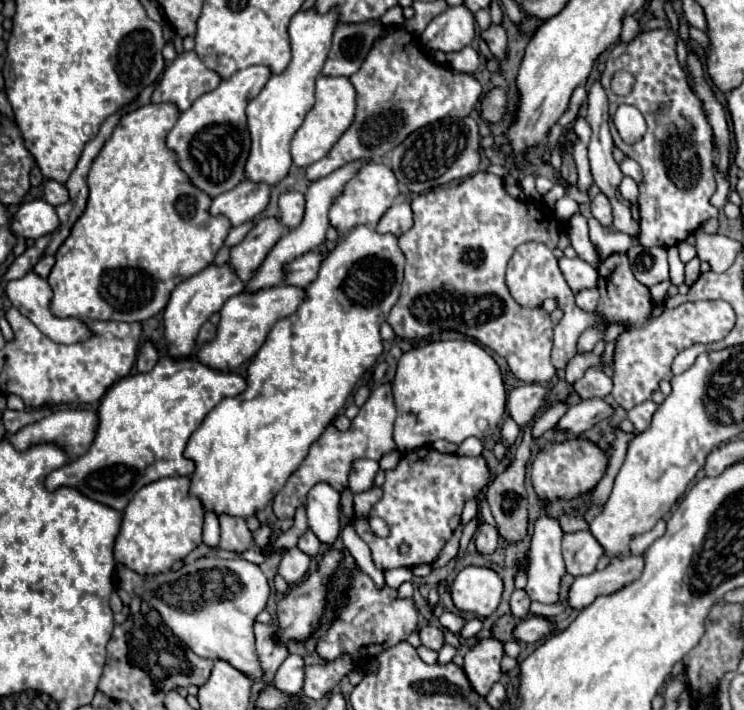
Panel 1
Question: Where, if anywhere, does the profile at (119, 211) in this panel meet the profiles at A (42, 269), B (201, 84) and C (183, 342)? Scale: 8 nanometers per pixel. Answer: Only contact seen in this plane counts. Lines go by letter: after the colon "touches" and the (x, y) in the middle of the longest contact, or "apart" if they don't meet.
A: touches (52, 267)
B: touches (168, 102)
C: touches (183, 281)

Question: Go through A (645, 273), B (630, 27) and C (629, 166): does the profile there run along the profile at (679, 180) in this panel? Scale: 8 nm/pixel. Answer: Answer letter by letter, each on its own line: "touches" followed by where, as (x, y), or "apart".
A: touches (650, 247)
B: touches (632, 40)
C: touches (640, 167)

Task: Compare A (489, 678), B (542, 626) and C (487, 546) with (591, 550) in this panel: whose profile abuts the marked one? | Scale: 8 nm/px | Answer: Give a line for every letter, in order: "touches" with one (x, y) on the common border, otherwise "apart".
A: apart
B: apart
C: apart

